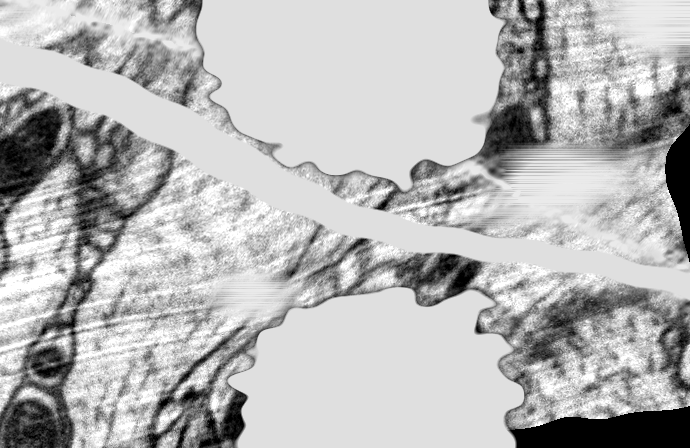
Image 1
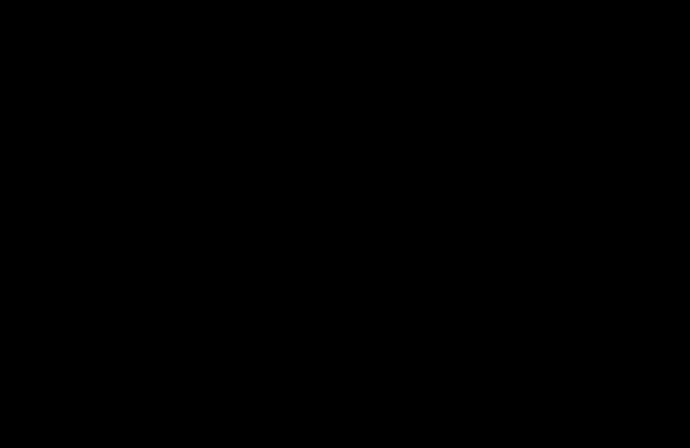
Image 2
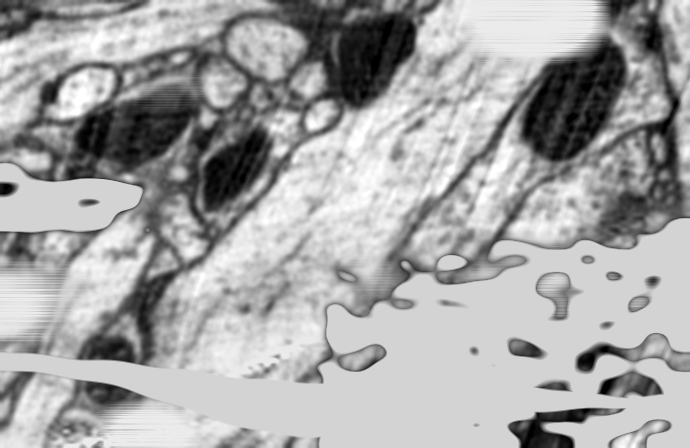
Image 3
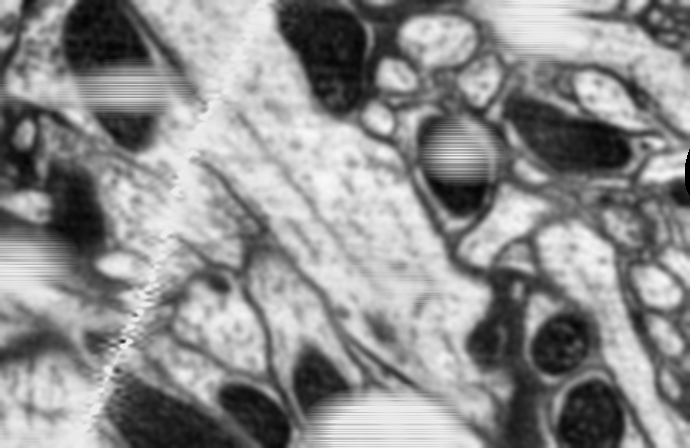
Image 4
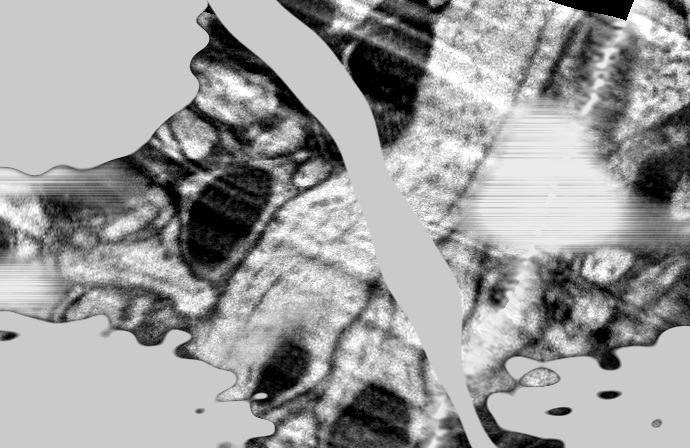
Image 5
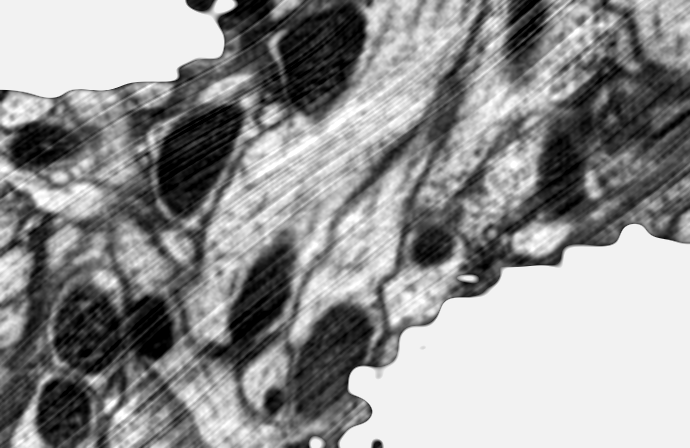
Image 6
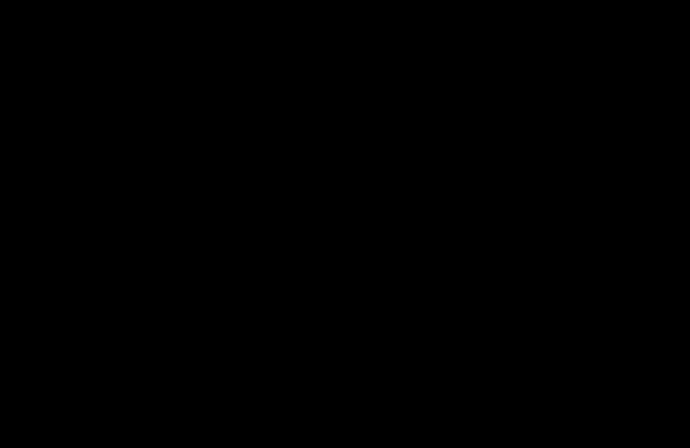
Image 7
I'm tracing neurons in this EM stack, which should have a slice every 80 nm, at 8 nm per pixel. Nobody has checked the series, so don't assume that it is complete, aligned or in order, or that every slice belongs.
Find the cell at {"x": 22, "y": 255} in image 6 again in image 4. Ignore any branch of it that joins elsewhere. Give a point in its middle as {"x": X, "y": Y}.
{"x": 659, "y": 291}

